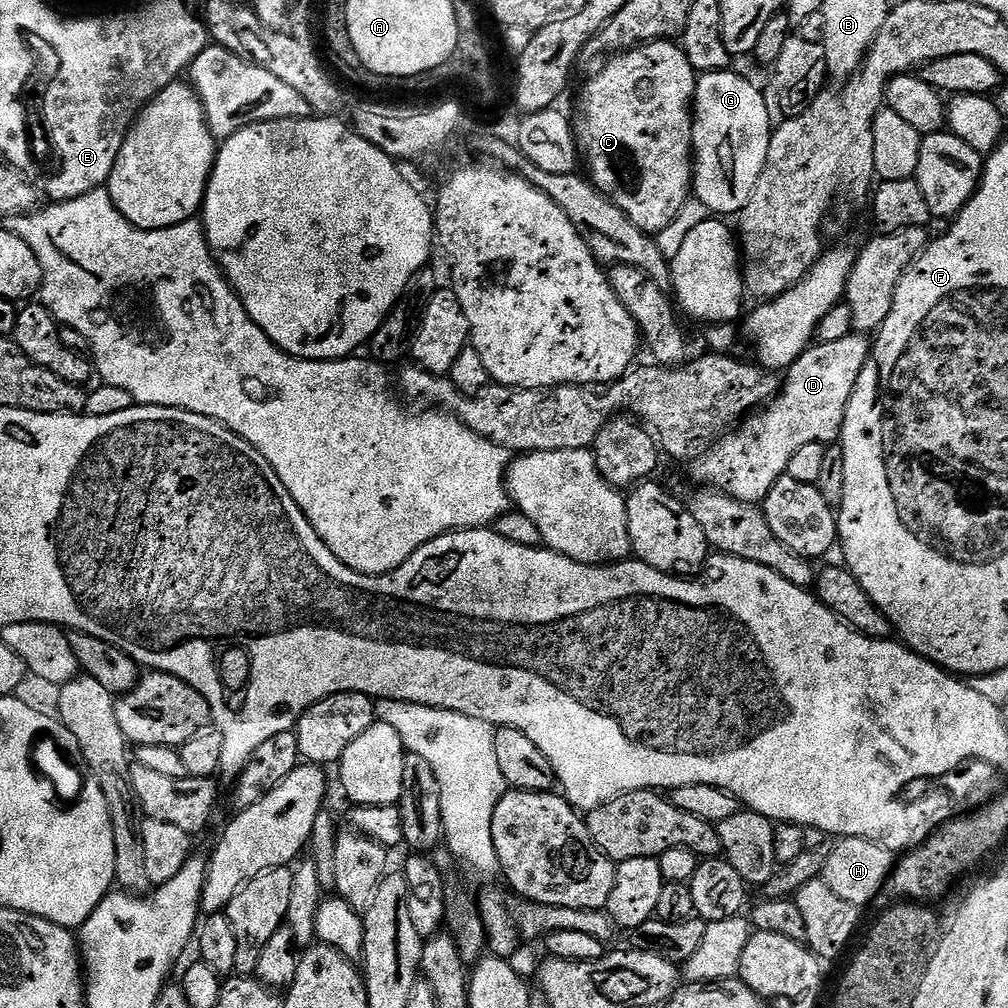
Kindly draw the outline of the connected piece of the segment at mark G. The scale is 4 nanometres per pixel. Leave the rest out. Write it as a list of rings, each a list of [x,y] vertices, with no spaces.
[[[736,70],[706,72],[697,79],[692,125],[694,196],[707,206],[709,213],[728,218],[731,212],[733,215],[743,210],[766,166],[766,154],[773,131],[774,119],[768,113],[763,94],[746,77],[739,76]]]

